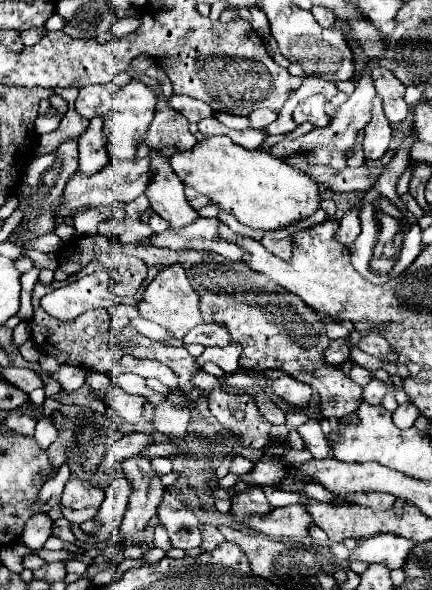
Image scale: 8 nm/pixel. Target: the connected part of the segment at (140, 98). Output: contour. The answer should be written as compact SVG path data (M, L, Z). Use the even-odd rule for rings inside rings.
M132 80L126 86L122 86L112 96L112 108L103 117L104 134L108 138L108 152L112 158L130 160L136 154L136 136L146 132L152 118L156 114L156 94L150 86L146 86L140 80Z

